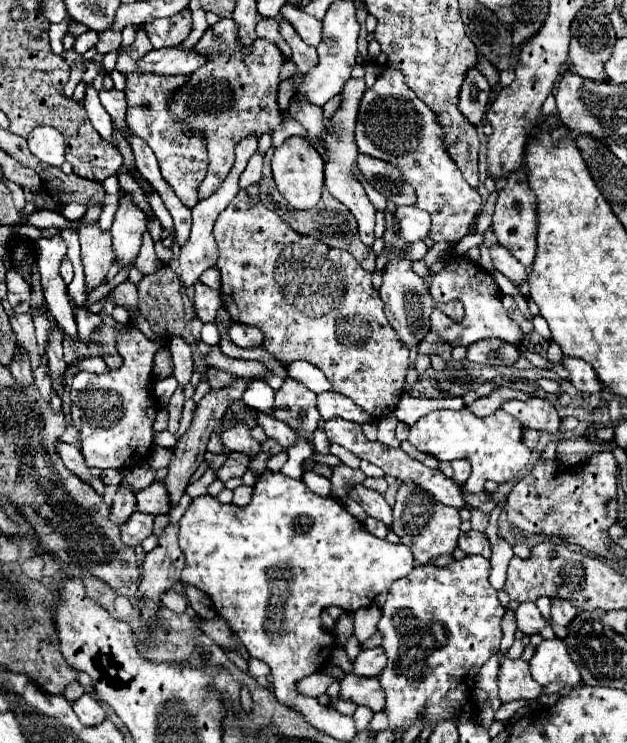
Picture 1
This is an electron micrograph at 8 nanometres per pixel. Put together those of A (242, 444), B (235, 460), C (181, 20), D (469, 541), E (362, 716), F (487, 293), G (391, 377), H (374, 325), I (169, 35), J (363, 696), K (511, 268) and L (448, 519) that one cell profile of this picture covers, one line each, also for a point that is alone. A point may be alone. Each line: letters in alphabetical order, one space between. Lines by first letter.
A
B
C I
D
E
F
G H
J
K
L

